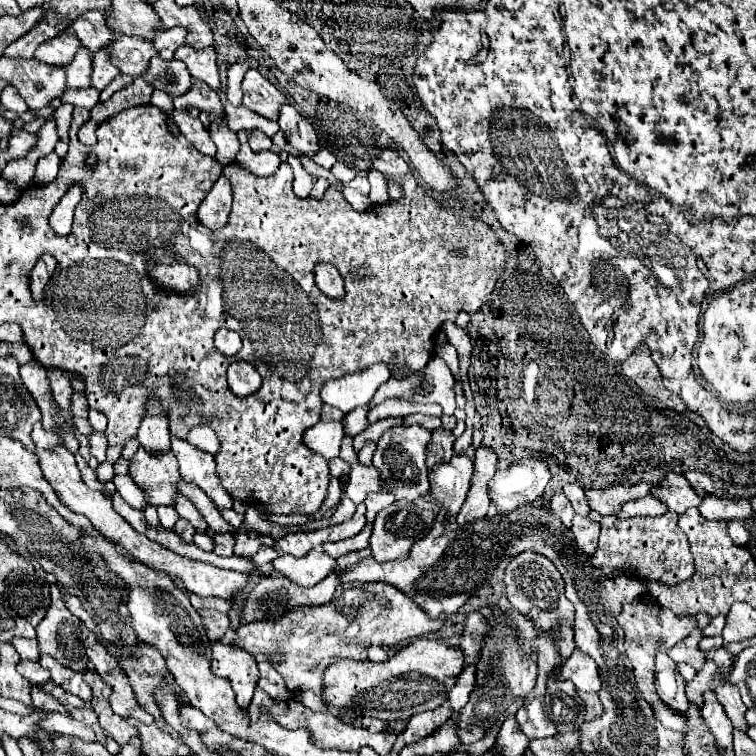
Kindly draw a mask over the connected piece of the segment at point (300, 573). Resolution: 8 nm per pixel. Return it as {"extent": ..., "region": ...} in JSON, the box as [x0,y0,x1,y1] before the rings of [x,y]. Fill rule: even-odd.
{"extent":[274,549,338,587],"region":[[[312,549],[306,557],[280,555],[278,559],[274,559],[276,573],[288,577],[290,581],[298,583],[300,587],[314,587],[336,567],[338,567],[336,559],[326,555],[322,549]]]}

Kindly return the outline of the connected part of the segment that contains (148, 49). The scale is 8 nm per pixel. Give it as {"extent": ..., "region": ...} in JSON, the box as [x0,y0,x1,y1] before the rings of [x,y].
{"extent":[106,35,156,77],"region":[[[120,35],[110,47],[106,47],[106,51],[110,53],[112,63],[130,77],[140,77],[156,55],[152,41],[138,39],[136,35]]]}

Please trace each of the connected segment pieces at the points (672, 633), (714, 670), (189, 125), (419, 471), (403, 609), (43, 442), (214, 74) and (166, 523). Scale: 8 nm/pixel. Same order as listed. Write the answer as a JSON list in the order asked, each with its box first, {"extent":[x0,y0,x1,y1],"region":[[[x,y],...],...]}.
[{"extent":[618,593,696,733],"region":[[[650,593],[648,595],[640,595],[638,599],[634,601],[626,601],[622,605],[622,611],[618,615],[618,623],[620,627],[624,629],[626,633],[626,653],[628,653],[628,659],[634,667],[634,675],[636,675],[636,685],[642,693],[642,697],[648,701],[648,705],[652,707],[652,713],[654,717],[664,725],[664,727],[670,727],[674,731],[680,731],[680,733],[686,733],[688,727],[686,727],[686,717],[684,715],[678,715],[674,711],[670,711],[670,707],[666,707],[660,697],[656,695],[656,689],[654,689],[654,655],[658,649],[664,649],[664,651],[670,651],[674,643],[678,643],[680,639],[684,639],[694,627],[696,627],[696,619],[692,615],[686,615],[686,617],[678,617],[674,615],[670,609],[662,607]]]},{"extent":[686,661,718,707],"region":[[[706,661],[704,667],[696,673],[696,677],[686,683],[686,697],[690,703],[696,703],[698,707],[702,705],[702,693],[710,691],[718,685],[718,667],[712,661]]]},{"extent":[172,111,216,157],"region":[[[176,111],[172,113],[172,119],[178,125],[179,132],[204,155],[214,157],[216,155],[216,145],[210,139],[208,129],[200,123],[200,119],[192,119],[192,116],[186,111]]]},{"extent":[372,425,430,501],"region":[[[396,425],[396,427],[386,429],[382,433],[380,441],[376,443],[376,453],[372,457],[372,465],[384,473],[384,481],[392,487],[392,493],[396,495],[396,499],[414,501],[420,495],[428,493],[430,483],[428,483],[428,469],[424,463],[428,441],[430,441],[430,431],[424,431],[424,427]]]},{"extent":[236,583,444,693],"region":[[[346,583],[344,593],[338,593],[330,603],[318,605],[318,607],[296,607],[294,611],[286,611],[286,615],[278,619],[264,619],[242,625],[236,633],[236,645],[246,649],[252,655],[260,657],[272,657],[282,655],[282,661],[276,667],[276,671],[284,677],[286,687],[290,691],[306,691],[312,689],[314,693],[322,693],[322,673],[324,669],[338,661],[338,659],[356,659],[364,661],[366,651],[370,645],[380,647],[392,647],[406,639],[422,637],[424,633],[434,633],[442,629],[444,619],[430,619],[422,607],[418,607],[408,595],[402,595],[396,587],[390,587],[390,583]]]},{"extent":[32,423,248,601],"region":[[[36,423],[34,425],[34,431],[32,431],[32,439],[36,443],[36,457],[40,459],[40,467],[44,471],[44,477],[46,481],[54,487],[54,491],[58,493],[60,501],[74,513],[80,513],[84,517],[90,519],[90,523],[106,537],[110,539],[112,543],[116,543],[118,547],[122,547],[128,555],[132,555],[136,561],[140,563],[146,563],[166,575],[170,575],[174,581],[186,585],[188,591],[194,591],[196,595],[200,597],[220,597],[224,601],[232,601],[232,597],[236,597],[238,593],[244,591],[244,587],[248,585],[248,573],[238,573],[238,571],[226,571],[226,569],[218,569],[214,565],[206,565],[206,563],[200,563],[200,561],[192,561],[188,557],[182,557],[166,547],[162,547],[160,543],[156,541],[150,541],[146,535],[134,531],[134,527],[124,519],[120,517],[114,507],[112,507],[112,497],[106,497],[102,491],[92,491],[86,487],[86,483],[82,481],[82,475],[80,475],[80,469],[74,461],[74,455],[68,451],[68,449],[56,449],[60,445],[58,437],[54,433],[48,433],[44,431],[42,423]]]},{"extent":[176,45,220,91],"region":[[[182,45],[176,49],[176,59],[184,61],[190,75],[198,81],[204,81],[208,87],[214,91],[220,89],[220,77],[218,77],[218,67],[216,67],[216,51],[206,47],[206,49],[192,49],[188,45]]]},{"extent":[158,505,180,529],"region":[[[166,505],[158,507],[158,515],[160,515],[160,523],[162,523],[162,527],[166,527],[166,529],[172,529],[174,523],[180,518],[178,513],[176,513],[172,507],[166,507]]]}]

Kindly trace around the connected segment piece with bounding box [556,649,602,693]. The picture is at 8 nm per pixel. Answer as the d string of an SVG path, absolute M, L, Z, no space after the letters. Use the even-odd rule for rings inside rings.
M574 649L572 657L564 663L564 667L560 667L556 671L556 677L572 681L576 691L594 691L594 693L598 693L600 685L602 685L596 661L590 655L578 651L578 649Z

